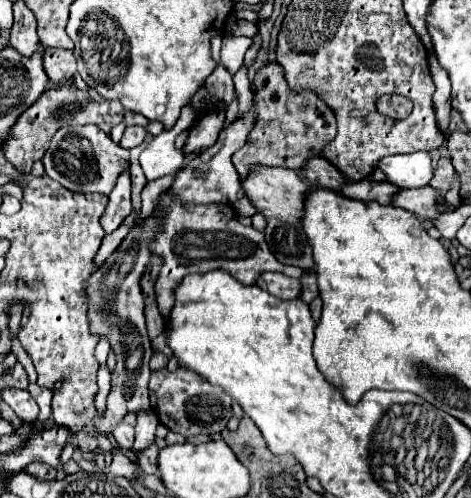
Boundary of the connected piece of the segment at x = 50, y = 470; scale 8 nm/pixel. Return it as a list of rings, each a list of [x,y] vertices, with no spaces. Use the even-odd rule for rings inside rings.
[[[31,462],[23,472],[39,478],[39,480],[53,480],[57,476],[57,470],[49,464],[43,464],[43,462]]]

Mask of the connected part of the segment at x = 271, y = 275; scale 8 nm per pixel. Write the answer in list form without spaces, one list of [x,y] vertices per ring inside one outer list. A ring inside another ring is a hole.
[[[265,272],[265,276],[259,276],[257,286],[267,290],[269,294],[273,294],[279,300],[293,300],[293,298],[299,298],[301,294],[299,278],[287,278],[275,272]]]

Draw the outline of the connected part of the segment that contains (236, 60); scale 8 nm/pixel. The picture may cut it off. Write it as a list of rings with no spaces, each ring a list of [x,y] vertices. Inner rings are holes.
[[[225,36],[223,38],[223,48],[221,48],[221,62],[225,68],[235,74],[241,64],[247,48],[251,46],[251,38],[237,38],[237,36]]]

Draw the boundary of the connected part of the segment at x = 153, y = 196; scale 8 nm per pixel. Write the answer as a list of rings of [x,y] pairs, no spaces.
[[[175,174],[164,176],[159,179],[149,181],[141,192],[142,207],[138,216],[137,226],[142,228],[144,221],[152,216],[158,196],[167,190],[173,183]]]

